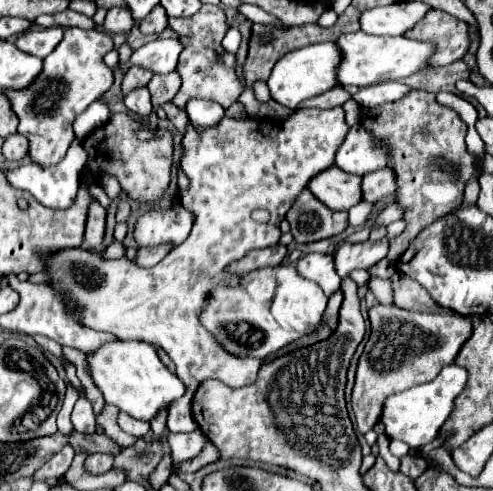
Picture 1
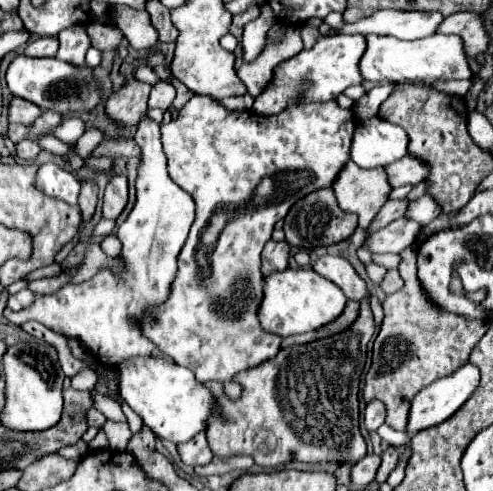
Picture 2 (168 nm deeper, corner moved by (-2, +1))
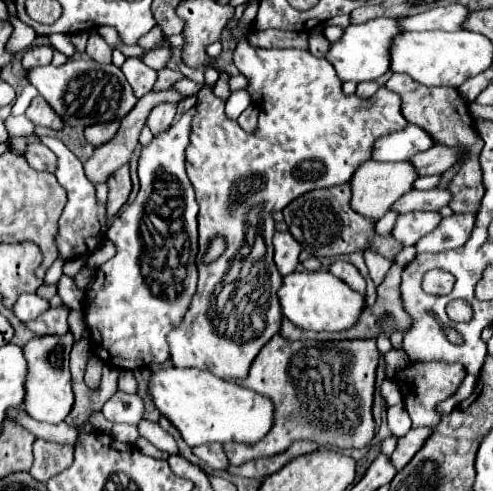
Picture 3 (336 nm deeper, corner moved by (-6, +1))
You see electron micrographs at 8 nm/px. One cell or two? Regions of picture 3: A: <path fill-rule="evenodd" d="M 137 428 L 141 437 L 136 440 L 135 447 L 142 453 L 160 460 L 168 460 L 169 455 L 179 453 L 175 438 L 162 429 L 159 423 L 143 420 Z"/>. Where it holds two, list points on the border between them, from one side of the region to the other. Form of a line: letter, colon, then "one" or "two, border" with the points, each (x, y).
A: two, border (141, 436), (147, 438), (157, 448), (169, 454)

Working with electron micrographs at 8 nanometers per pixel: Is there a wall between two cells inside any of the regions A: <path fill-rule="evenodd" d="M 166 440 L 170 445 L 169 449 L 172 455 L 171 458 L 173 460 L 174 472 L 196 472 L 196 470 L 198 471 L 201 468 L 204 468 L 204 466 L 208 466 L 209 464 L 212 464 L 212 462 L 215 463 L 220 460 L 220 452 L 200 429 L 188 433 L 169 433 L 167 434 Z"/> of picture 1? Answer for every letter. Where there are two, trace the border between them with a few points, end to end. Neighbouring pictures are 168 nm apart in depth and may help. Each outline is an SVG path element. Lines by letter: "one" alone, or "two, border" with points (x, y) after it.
A: two, border (209, 441), (190, 459), (173, 464)

